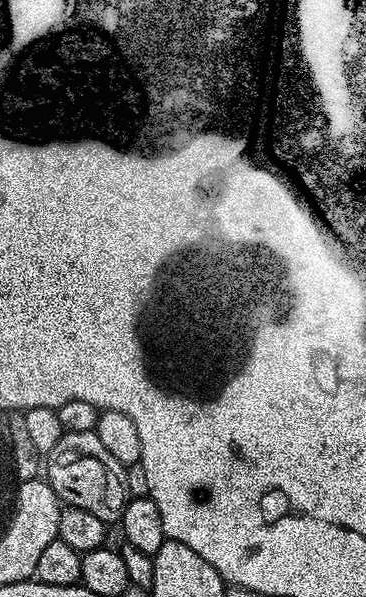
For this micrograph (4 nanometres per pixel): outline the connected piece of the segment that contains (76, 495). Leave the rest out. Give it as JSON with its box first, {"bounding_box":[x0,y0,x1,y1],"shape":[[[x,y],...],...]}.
{"bounding_box":[47,431,127,526],"shape":[[[96,431],[65,433],[63,438],[59,438],[59,446],[47,453],[47,460],[48,482],[62,505],[87,510],[87,514],[95,514],[95,518],[99,518],[106,526],[116,525],[120,521],[127,503],[126,465],[111,458],[103,442],[99,442]]]}

